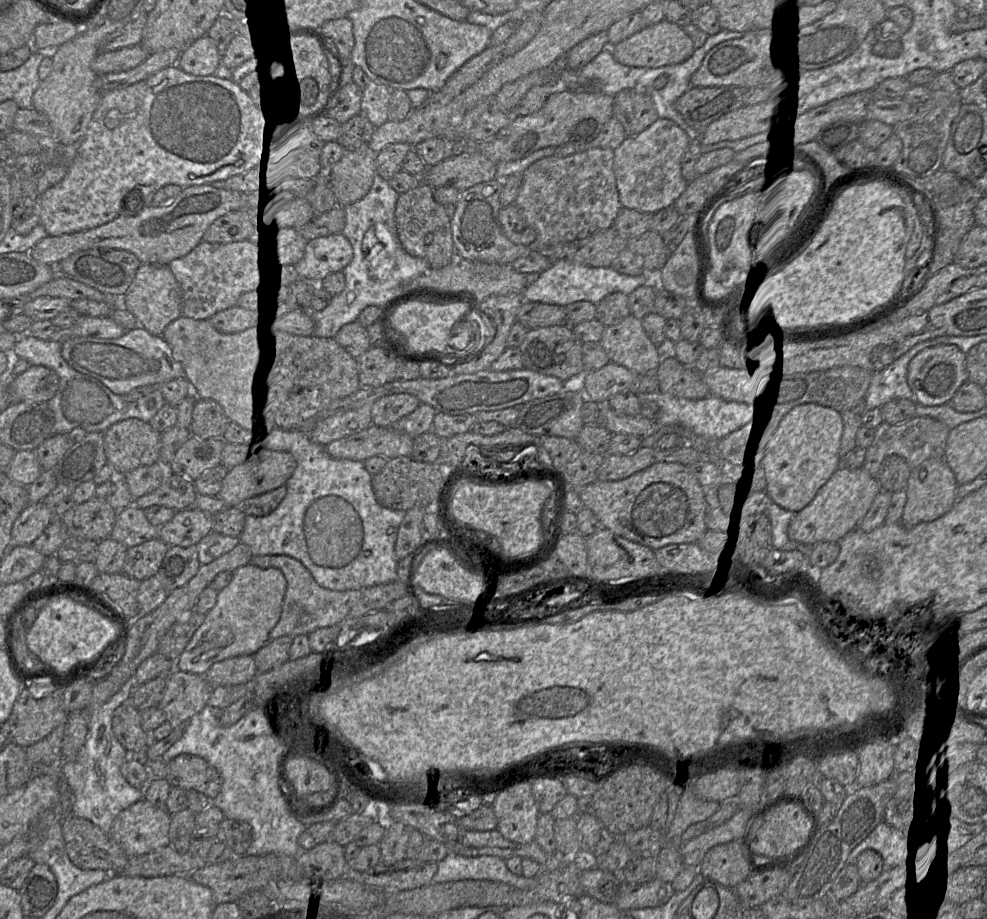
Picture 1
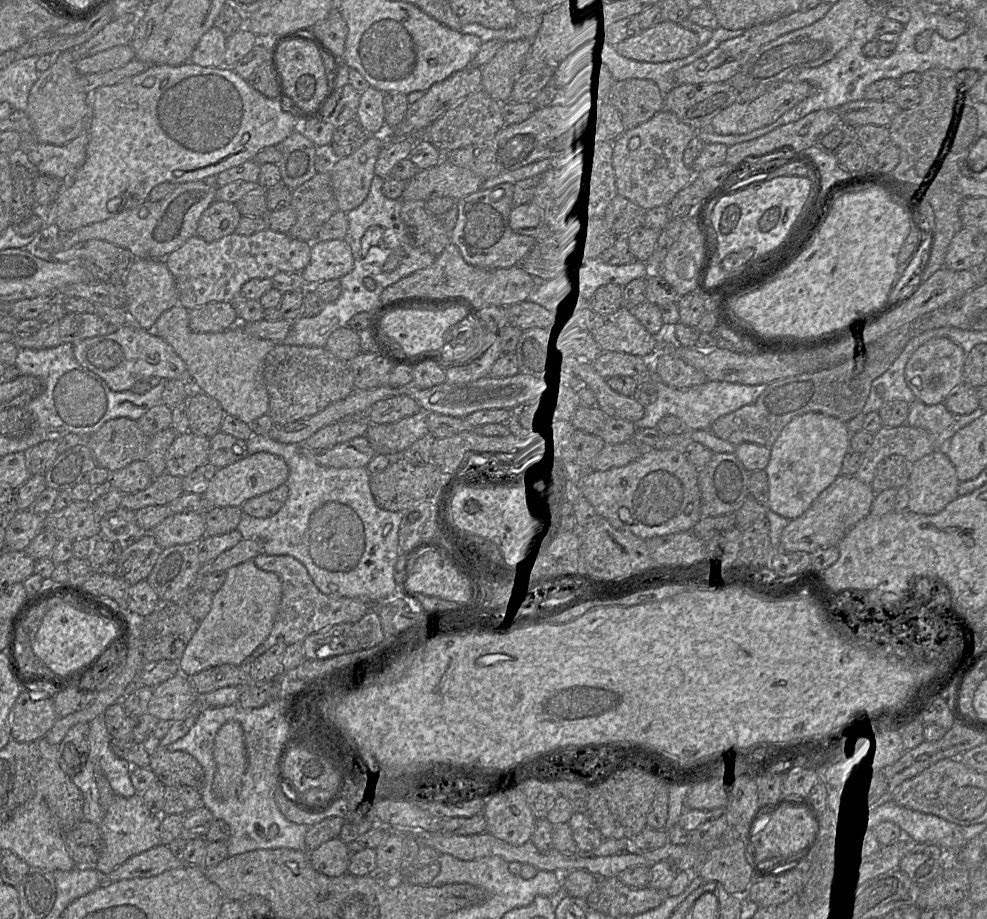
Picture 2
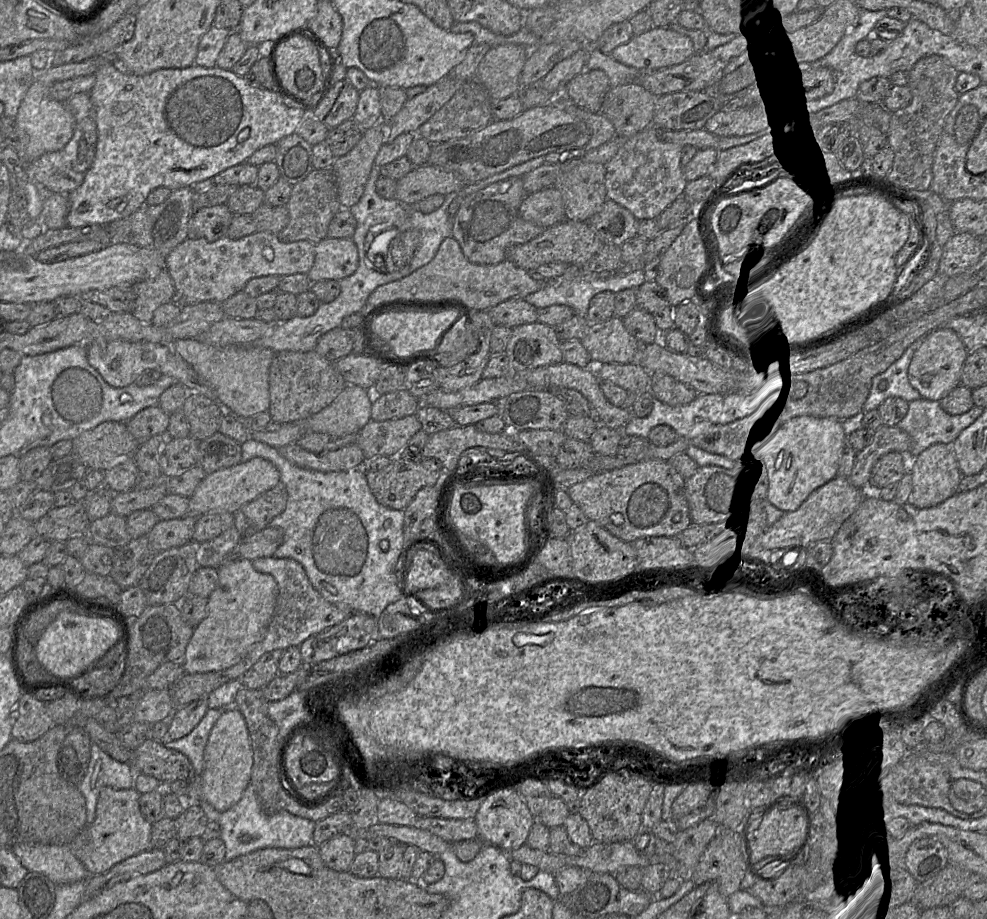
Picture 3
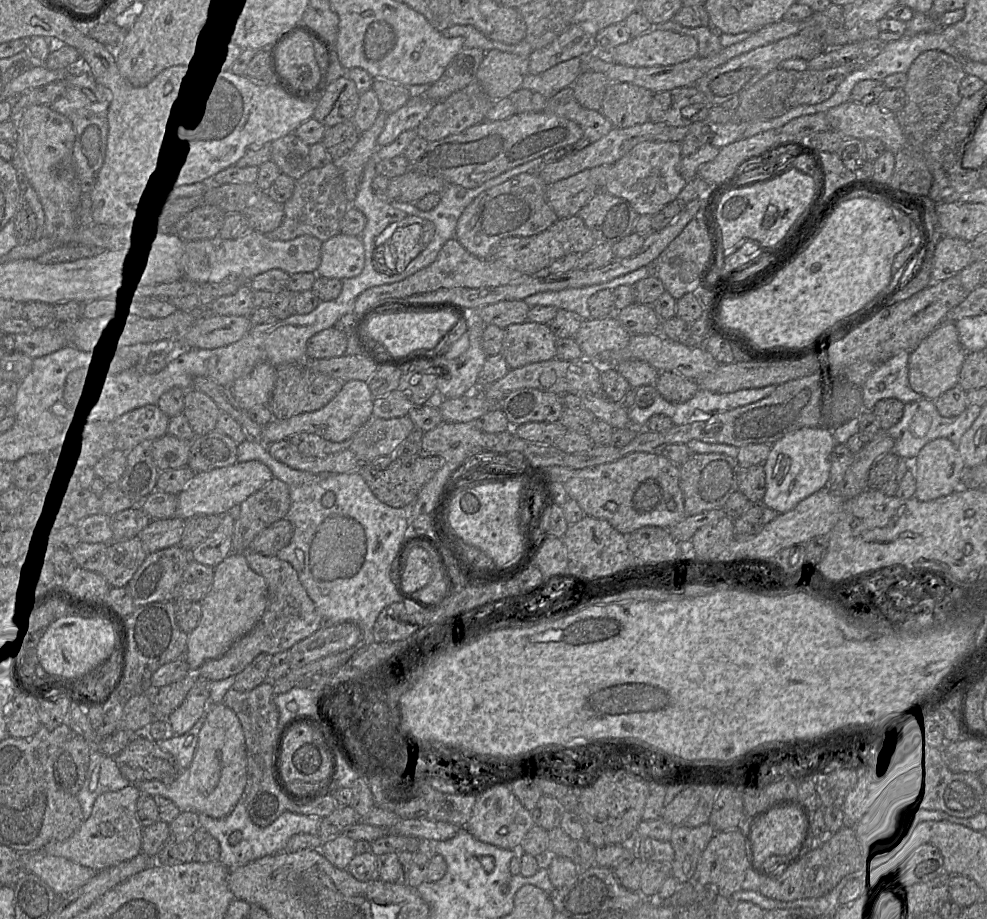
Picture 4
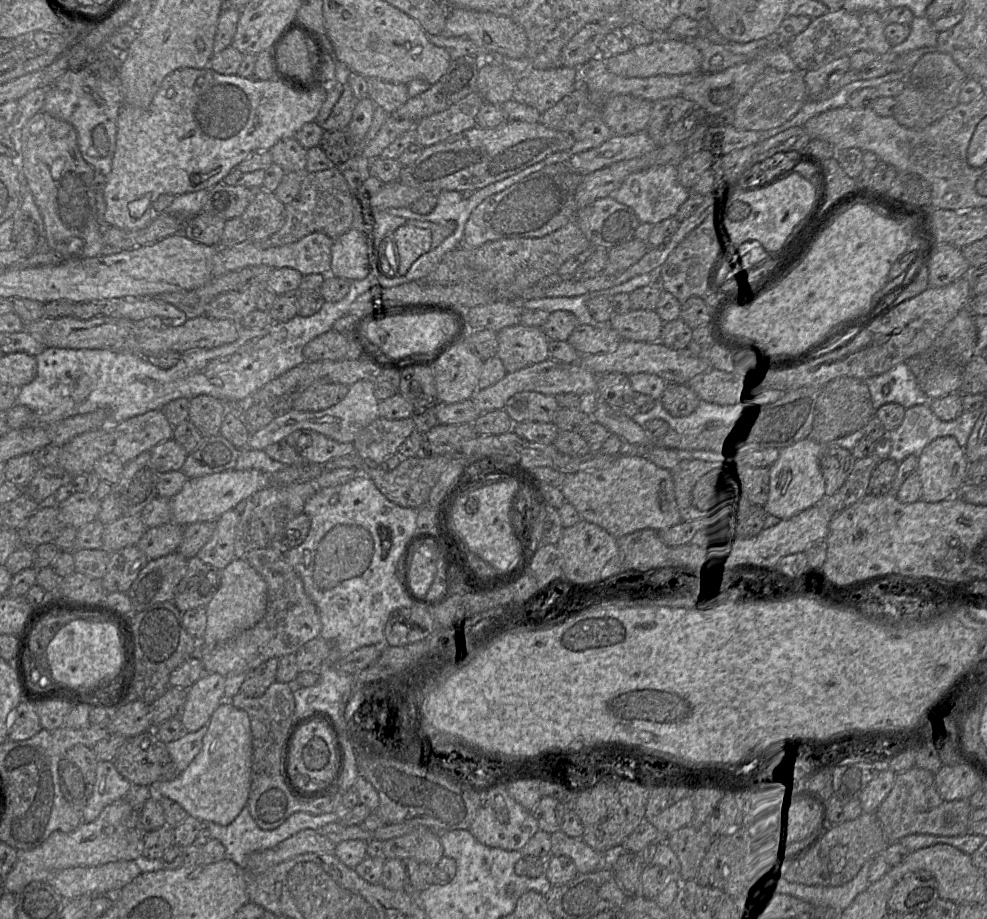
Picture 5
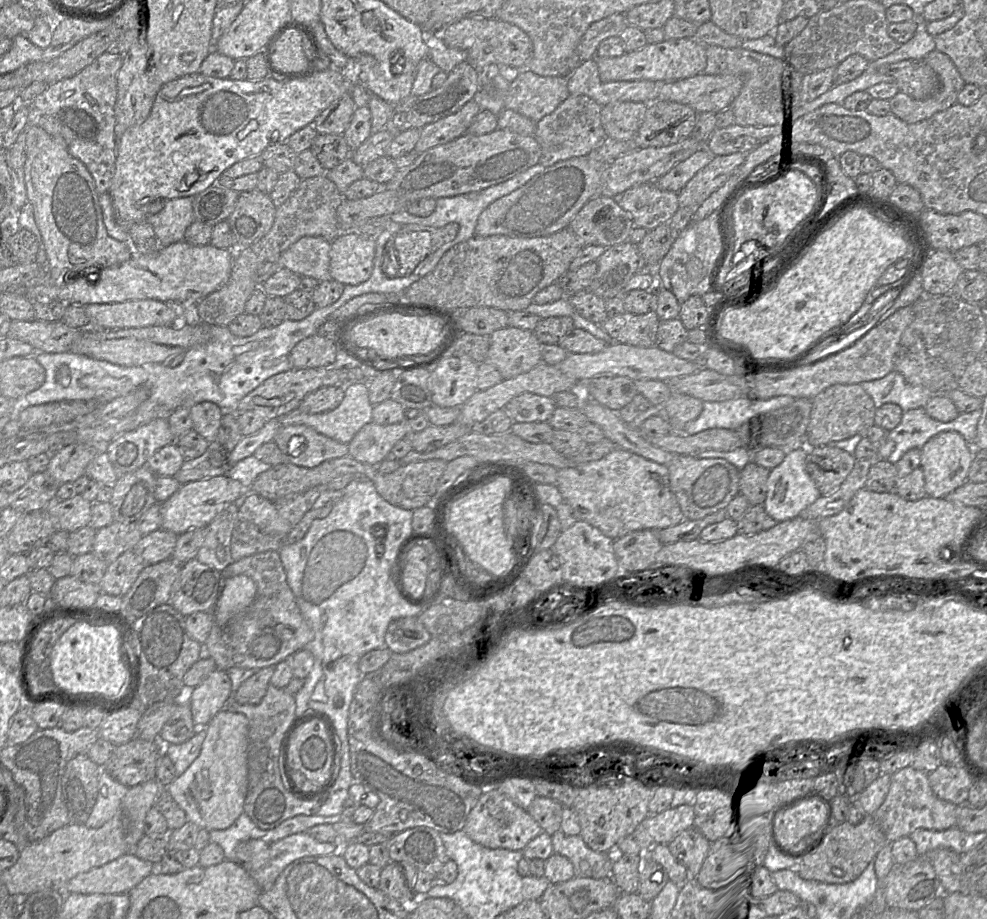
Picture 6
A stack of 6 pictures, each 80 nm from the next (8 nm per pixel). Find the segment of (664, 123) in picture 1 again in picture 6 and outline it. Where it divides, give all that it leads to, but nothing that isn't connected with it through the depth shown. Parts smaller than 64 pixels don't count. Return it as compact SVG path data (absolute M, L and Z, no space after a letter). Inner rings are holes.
M655 183L634 186L622 193L617 202L631 214L635 226L648 231L669 223L679 209L678 193L661 190Z

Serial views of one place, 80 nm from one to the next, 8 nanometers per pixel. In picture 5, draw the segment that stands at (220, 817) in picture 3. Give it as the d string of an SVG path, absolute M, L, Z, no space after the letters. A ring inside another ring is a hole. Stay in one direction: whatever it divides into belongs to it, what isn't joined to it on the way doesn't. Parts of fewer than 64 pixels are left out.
M247 806L243 808L238 817L228 825L214 822L201 821L204 828L208 829L211 838L217 839L225 848L225 859L229 859L242 869L247 867L247 857L256 851L274 848L284 840L305 829L319 830L323 826L339 821L339 812L311 815L305 812L292 814L283 824L273 830L261 829L252 818Z

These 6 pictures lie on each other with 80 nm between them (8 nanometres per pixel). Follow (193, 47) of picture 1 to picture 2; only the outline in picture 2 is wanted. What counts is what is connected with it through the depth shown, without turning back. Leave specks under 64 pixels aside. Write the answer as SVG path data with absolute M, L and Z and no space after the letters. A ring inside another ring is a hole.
M212 27L202 35L189 62L202 67L219 67L224 65L227 37L218 28Z

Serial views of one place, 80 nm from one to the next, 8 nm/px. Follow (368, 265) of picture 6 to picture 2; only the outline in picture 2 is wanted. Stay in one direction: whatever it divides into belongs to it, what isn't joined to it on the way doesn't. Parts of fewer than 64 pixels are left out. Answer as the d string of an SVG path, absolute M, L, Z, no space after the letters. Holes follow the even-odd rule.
M344 239L316 240L311 244L310 260L301 271L307 286L340 279L354 267L350 245Z

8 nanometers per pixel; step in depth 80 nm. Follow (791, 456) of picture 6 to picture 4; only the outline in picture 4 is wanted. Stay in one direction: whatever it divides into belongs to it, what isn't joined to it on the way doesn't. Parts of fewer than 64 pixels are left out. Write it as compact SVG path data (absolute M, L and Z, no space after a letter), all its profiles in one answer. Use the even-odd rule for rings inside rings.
M802 427L775 442L763 464L766 476L763 505L782 514L825 488L830 478L831 453L836 445L833 431L823 427Z

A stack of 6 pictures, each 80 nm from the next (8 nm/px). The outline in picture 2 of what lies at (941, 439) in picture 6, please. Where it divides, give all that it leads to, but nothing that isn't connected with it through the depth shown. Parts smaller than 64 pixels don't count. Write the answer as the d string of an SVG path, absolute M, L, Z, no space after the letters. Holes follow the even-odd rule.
M936 449L911 464L908 509L918 514L938 514L958 497L959 484L945 449Z

